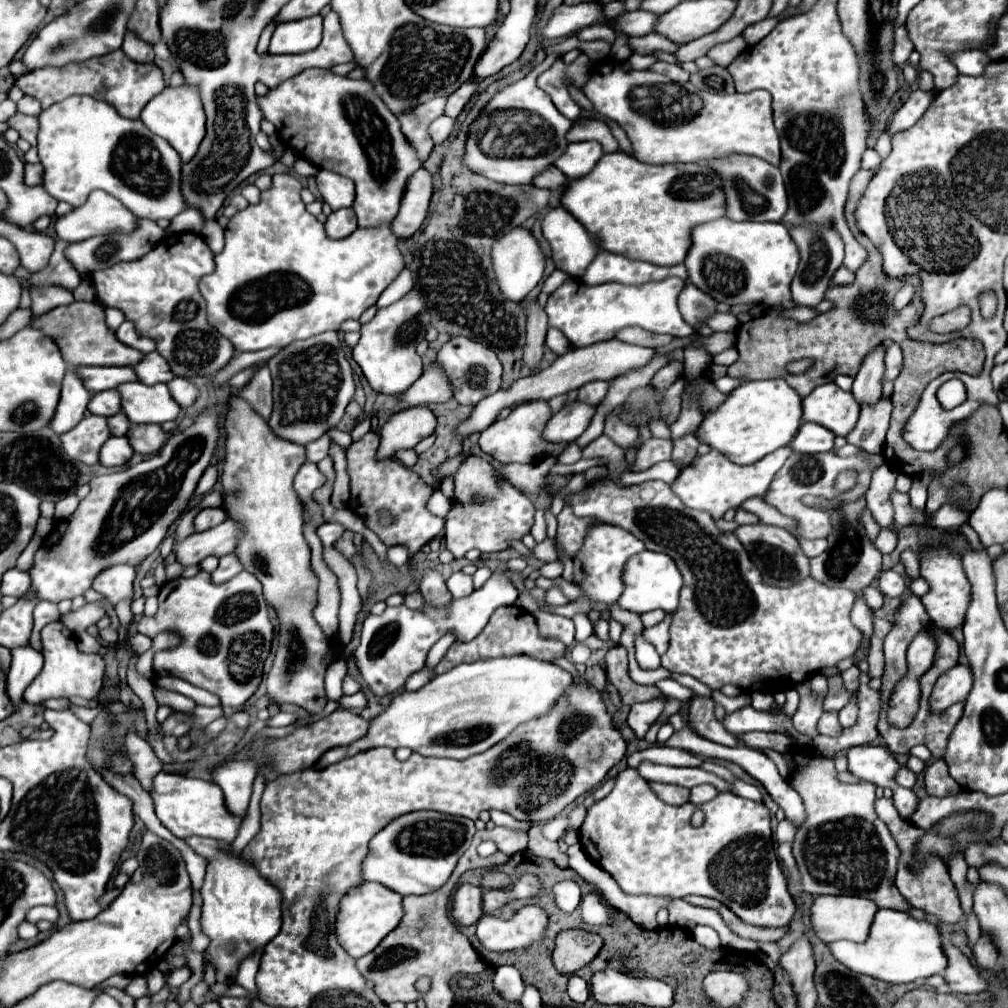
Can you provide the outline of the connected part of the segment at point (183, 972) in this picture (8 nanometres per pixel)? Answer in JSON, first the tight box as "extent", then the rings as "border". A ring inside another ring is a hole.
{"extent":[168,967,190,989],"border":[[[182,967],[182,969],[172,971],[172,973],[170,973],[170,977],[168,977],[168,985],[170,985],[170,989],[180,987],[182,983],[186,983],[186,981],[188,981],[188,977],[190,977],[190,969],[188,969],[188,967]]]}

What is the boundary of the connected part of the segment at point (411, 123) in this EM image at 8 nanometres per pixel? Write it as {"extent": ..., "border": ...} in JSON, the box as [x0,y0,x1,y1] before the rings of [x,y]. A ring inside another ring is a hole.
{"extent":[398,97,444,163],"border":[[[444,97],[430,99],[428,103],[422,103],[406,113],[398,113],[402,133],[404,133],[406,141],[416,149],[420,163],[424,163],[428,159],[428,155],[434,147],[434,143],[428,135],[428,125],[442,113],[444,113]]]}

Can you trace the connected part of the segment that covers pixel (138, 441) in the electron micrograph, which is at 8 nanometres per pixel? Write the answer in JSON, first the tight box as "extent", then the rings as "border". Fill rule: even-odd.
{"extent":[126,425,168,453],"border":[[[130,425],[126,433],[132,449],[136,453],[154,453],[164,445],[164,439],[168,439],[168,433],[162,431],[160,425]]]}

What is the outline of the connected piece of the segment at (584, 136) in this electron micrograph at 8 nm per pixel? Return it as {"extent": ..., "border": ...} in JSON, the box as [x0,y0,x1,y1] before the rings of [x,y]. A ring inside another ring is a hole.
{"extent":[566,119,618,153],"border":[[[576,119],[572,121],[570,131],[566,133],[568,141],[598,141],[604,153],[618,151],[618,141],[612,137],[608,125],[596,119]]]}

